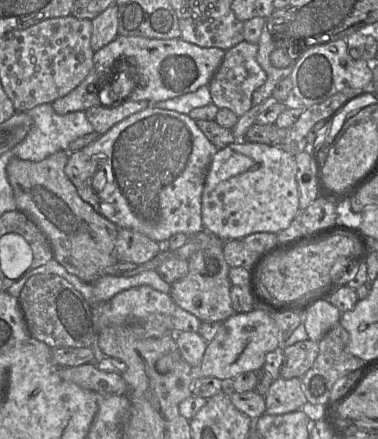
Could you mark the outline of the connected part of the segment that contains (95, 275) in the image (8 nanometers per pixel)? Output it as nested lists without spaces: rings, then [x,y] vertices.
[[[60,150],[38,162],[13,158],[7,164],[6,173],[17,210],[24,212],[44,233],[53,258],[70,274],[92,283],[104,275],[105,268],[118,262],[115,244],[119,227],[81,199],[65,173],[69,153]]]

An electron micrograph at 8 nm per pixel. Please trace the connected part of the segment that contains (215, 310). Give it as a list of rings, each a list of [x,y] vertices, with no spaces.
[[[222,246],[199,249],[188,259],[188,273],[171,285],[170,296],[177,306],[202,322],[223,322],[235,312],[232,307],[229,280],[230,266],[224,259]]]

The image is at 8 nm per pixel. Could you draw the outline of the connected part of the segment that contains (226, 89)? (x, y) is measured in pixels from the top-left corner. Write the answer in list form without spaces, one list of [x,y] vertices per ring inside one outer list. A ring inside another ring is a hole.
[[[242,41],[225,51],[224,58],[208,83],[212,103],[219,109],[229,109],[238,117],[252,105],[252,95],[266,81],[267,75],[257,62],[257,44]]]

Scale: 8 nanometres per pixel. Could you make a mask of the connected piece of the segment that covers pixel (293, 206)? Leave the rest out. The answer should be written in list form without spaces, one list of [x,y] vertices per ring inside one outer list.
[[[235,141],[218,149],[208,168],[202,192],[204,229],[223,241],[257,232],[278,233],[299,215],[294,156],[277,146]]]

